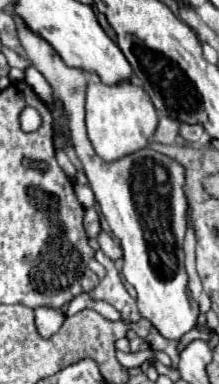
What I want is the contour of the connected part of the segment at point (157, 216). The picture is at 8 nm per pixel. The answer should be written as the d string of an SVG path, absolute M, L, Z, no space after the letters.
M17 21L17 29L29 61L43 73L53 87L55 97L63 105L63 115L67 115L67 127L71 131L75 153L83 165L101 213L111 227L111 233L121 241L121 249L125 253L123 275L137 291L139 313L149 319L165 339L179 341L197 325L199 315L199 307L187 289L187 273L183 263L183 237L187 231L183 167L149 147L125 155L113 163L99 159L87 139L85 129L87 73L83 69L67 67L53 47L39 35L33 35L33 31L29 31L21 21Z

